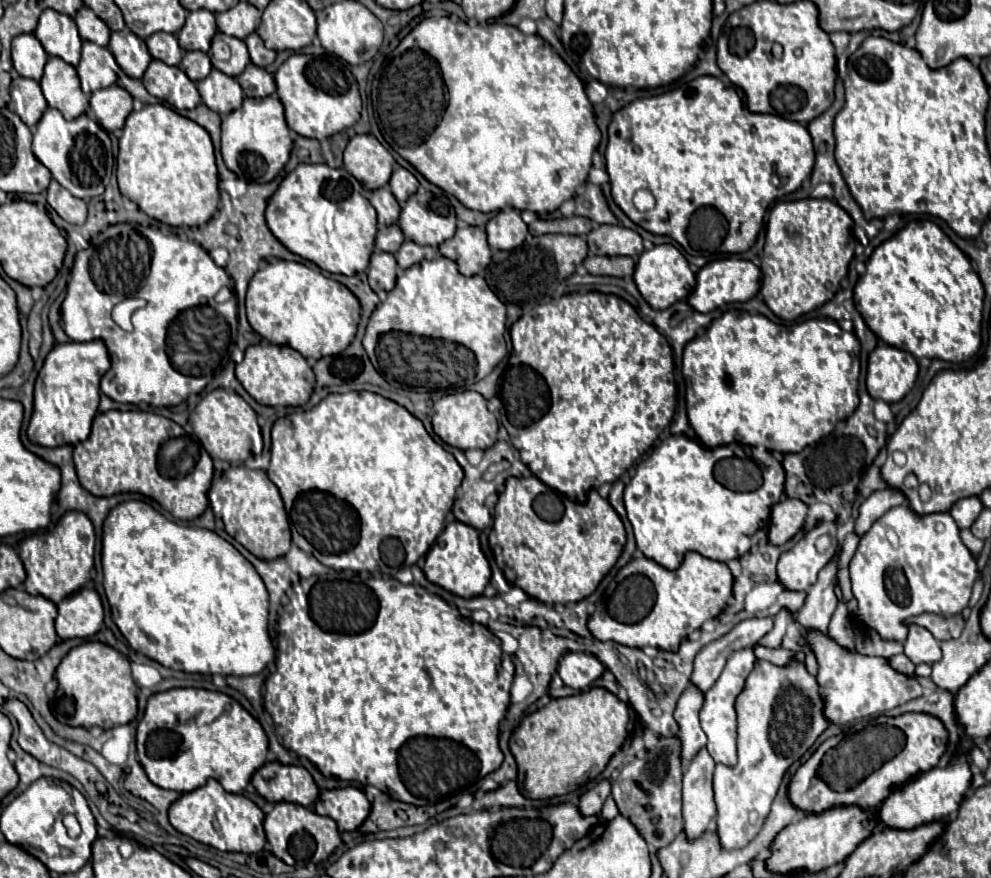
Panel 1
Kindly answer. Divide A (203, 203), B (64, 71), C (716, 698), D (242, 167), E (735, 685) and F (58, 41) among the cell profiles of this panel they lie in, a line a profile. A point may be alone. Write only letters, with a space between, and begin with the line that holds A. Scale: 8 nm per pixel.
A
B
C E
D
F

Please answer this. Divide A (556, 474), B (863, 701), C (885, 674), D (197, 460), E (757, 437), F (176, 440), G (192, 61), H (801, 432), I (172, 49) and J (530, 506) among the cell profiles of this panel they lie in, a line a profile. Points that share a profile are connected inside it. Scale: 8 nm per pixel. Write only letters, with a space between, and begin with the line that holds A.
A
B C
D F
E H
G
I
J

